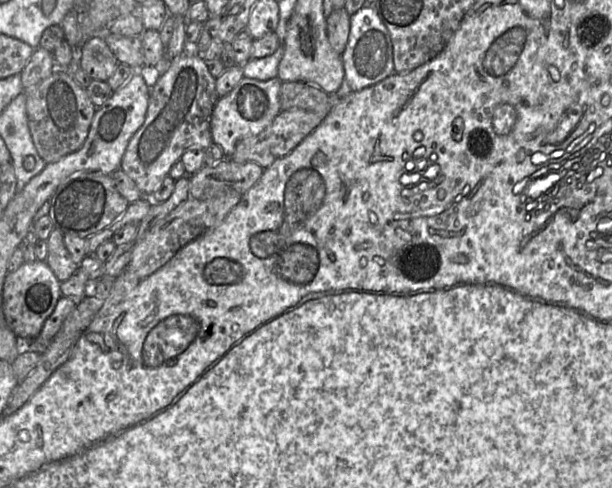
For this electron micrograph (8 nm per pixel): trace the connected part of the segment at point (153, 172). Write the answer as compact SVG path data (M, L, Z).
M183 50L183 53L170 61L167 71L159 77L156 84L150 89L145 121L129 140L120 165L120 169L134 181L142 193L142 197L151 198L170 172L172 166L180 160L186 150L205 150L213 143L211 115L219 98L215 86L216 78L210 74L202 55L196 52L184 53Z

